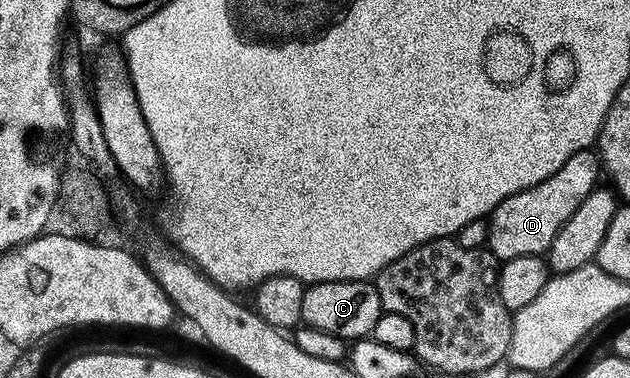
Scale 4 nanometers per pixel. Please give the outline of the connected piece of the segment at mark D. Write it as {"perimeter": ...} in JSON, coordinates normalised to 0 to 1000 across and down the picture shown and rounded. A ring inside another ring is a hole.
{"perimeter":[[[941,394],[914,402],[870,476],[857,476],[857,487],[844,487],[844,497],[832,497],[832,508],[819,508],[806,519],[775,571],[778,627],[775,659],[786,683],[802,688],[819,677],[865,675],[873,659],[876,635],[883,635],[883,614],[895,603],[902,571],[927,540],[927,529],[951,489],[952,418]]]}

